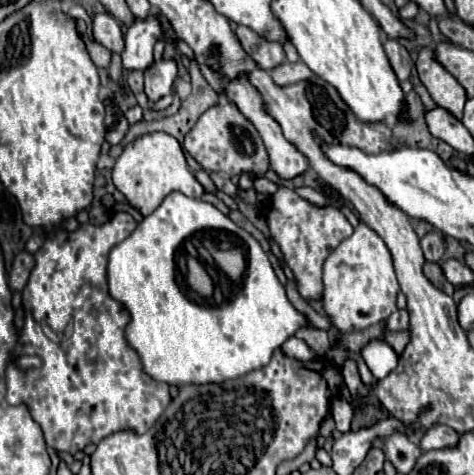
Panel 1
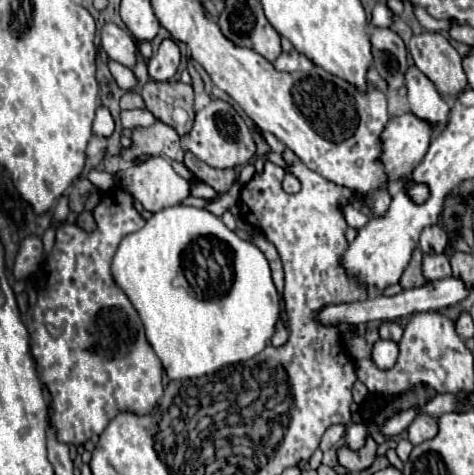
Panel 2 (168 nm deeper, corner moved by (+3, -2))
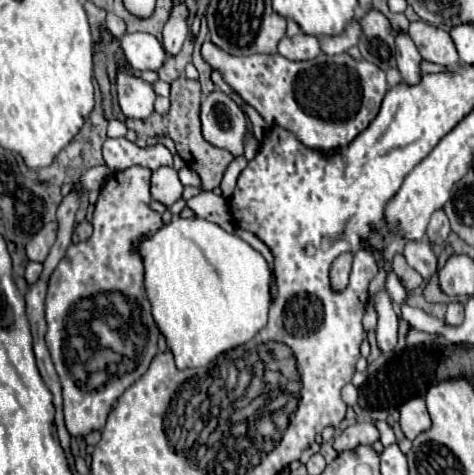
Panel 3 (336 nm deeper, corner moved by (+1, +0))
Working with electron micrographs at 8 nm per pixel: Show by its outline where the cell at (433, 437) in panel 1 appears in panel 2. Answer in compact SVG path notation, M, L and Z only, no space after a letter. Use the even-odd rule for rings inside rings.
M419 412L413 418L413 422L407 426L407 434L409 434L409 440L413 440L413 444L417 446L437 434L437 420L431 418L429 414Z

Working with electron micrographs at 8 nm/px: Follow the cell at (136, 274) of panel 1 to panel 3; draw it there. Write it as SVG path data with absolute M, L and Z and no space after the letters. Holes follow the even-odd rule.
M173 216L173 220L163 224L157 232L143 234L133 246L133 252L141 256L145 266L145 294L151 302L153 318L165 336L167 348L171 350L179 370L207 366L219 354L247 344L267 326L267 314L271 306L269 266L261 252L257 252L237 234L225 232L219 224L199 216Z

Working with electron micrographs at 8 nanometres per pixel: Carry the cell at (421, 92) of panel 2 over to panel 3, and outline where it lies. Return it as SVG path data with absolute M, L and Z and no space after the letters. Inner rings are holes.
M397 34L395 44L397 44L397 70L401 72L403 84L407 86L419 84L423 78L421 54L417 52L413 40L409 40L407 34Z

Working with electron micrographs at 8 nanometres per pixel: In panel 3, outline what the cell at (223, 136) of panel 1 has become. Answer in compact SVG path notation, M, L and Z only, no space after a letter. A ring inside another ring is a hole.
M213 90L201 104L201 132L203 138L231 152L235 158L243 156L247 134L247 118L243 110L221 90Z

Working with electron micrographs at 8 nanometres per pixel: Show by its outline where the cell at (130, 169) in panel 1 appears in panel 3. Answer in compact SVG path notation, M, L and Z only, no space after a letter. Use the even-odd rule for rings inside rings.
M161 166L161 168L153 170L153 174L151 174L153 200L157 200L165 206L171 206L173 202L177 202L181 198L181 192L183 192L183 184L181 184L175 168Z

